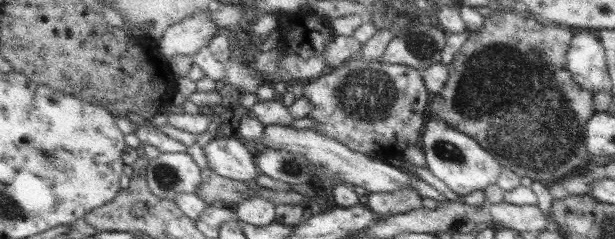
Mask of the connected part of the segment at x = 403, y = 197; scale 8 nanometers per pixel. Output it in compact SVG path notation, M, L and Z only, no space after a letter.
M400 189L392 193L368 193L364 198L367 209L370 209L377 218L394 216L410 209L423 208L423 198L416 195L414 189Z

